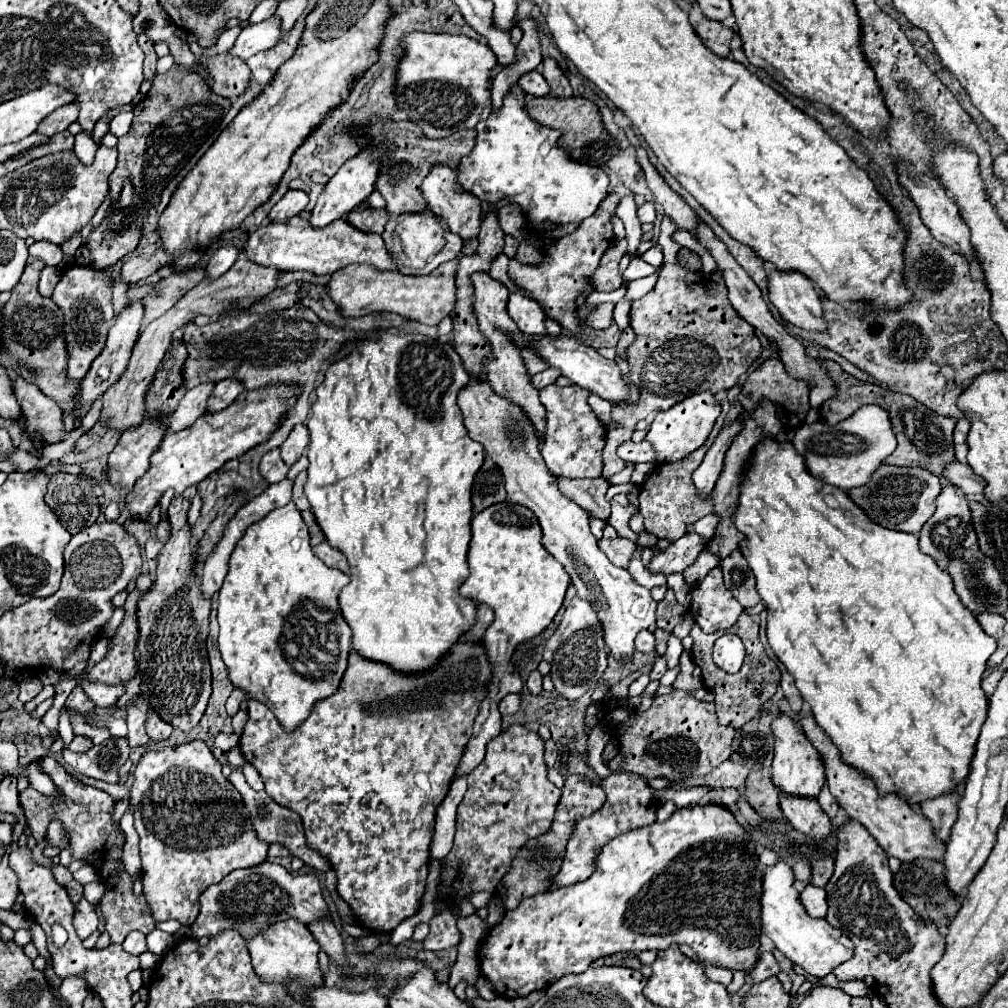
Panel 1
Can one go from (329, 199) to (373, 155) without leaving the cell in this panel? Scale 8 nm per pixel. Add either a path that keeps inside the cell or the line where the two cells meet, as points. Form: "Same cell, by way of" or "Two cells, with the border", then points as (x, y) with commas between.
Same cell, by way of (337, 184), (349, 178)

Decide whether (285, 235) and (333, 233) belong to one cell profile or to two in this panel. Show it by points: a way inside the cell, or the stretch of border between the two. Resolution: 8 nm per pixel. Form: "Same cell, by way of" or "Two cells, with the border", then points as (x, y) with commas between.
Same cell, by way of (309, 235)

